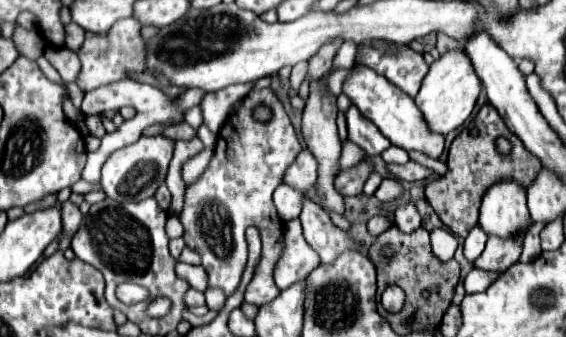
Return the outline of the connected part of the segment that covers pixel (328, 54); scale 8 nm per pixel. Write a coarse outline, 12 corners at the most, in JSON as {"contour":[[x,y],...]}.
{"contour":[[328,42],[312,58],[308,80],[324,76],[342,44]]}

